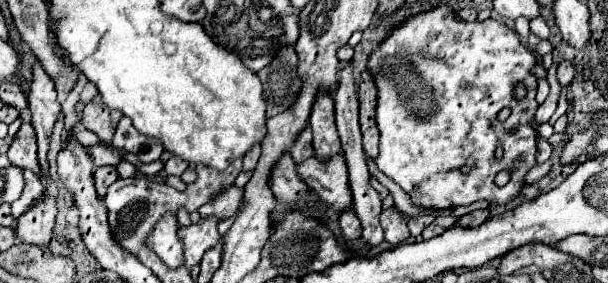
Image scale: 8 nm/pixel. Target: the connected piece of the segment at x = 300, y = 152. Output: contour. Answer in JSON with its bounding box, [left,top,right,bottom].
[290,125,314,163]

